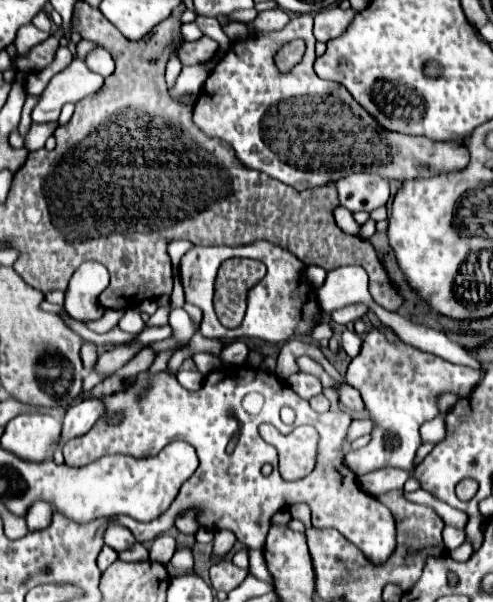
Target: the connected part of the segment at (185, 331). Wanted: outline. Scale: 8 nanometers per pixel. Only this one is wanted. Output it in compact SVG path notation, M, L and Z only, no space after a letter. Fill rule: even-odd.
M174 309L170 313L170 327L174 331L174 339L179 342L190 340L198 329L194 327L192 317L184 309Z

